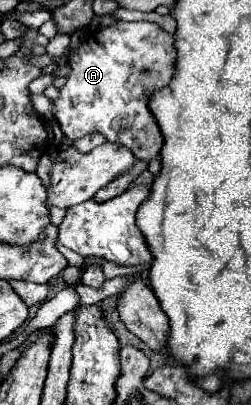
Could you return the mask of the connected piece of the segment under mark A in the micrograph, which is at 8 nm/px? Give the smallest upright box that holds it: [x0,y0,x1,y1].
[53,22,175,160]

